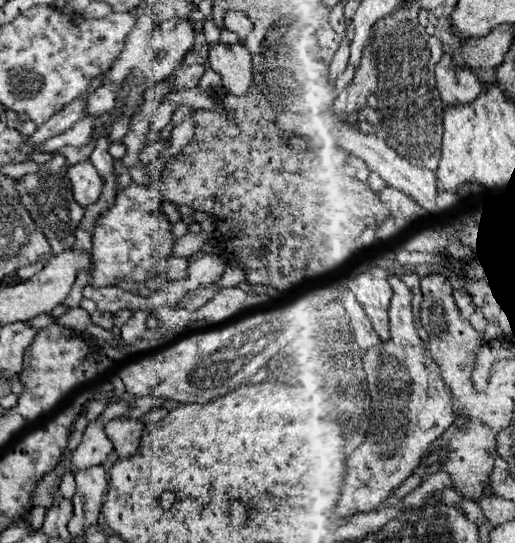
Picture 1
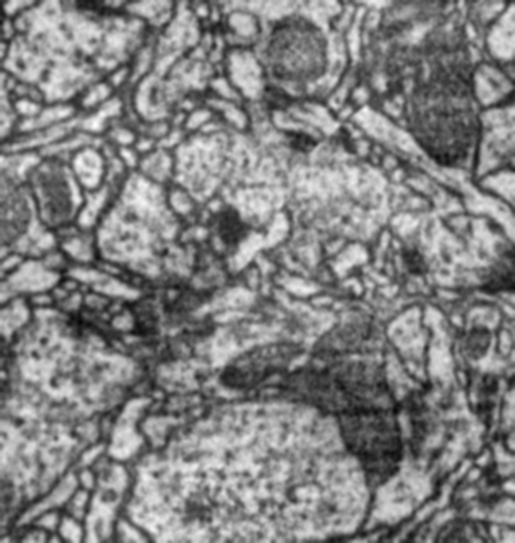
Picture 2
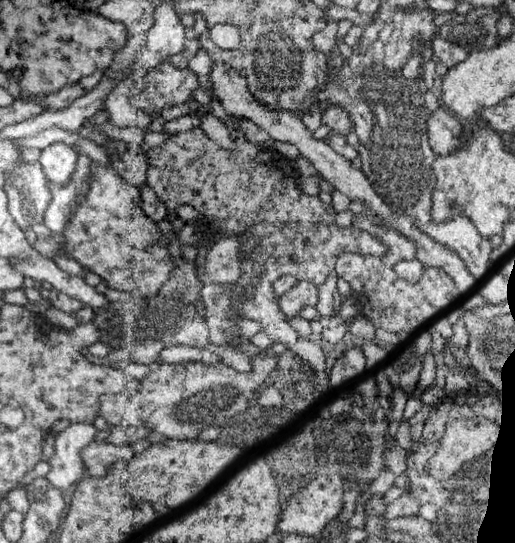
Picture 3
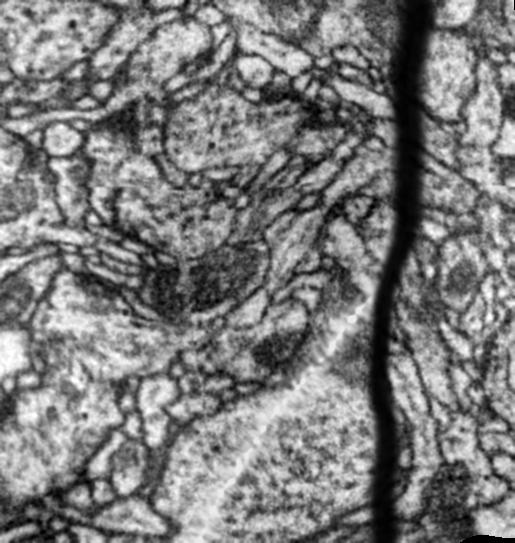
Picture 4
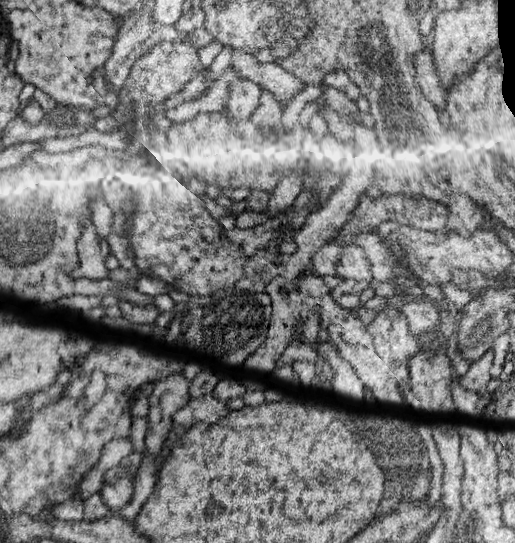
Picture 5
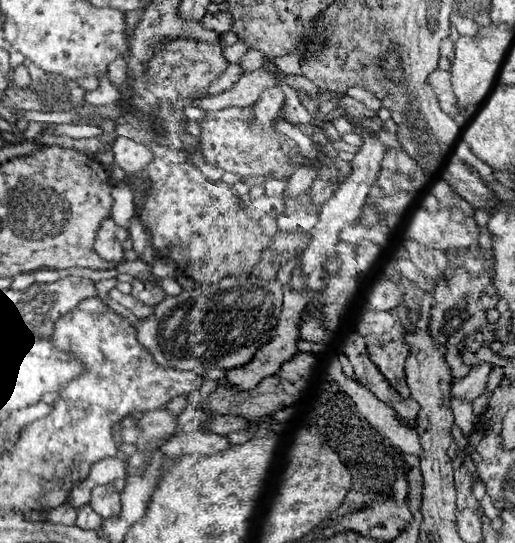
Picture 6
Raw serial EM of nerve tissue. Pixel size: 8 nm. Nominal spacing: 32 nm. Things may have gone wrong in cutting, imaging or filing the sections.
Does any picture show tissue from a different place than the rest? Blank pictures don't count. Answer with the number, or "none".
none

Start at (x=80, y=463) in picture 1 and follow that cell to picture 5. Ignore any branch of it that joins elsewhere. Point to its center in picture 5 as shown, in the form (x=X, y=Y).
(x=172, y=395)

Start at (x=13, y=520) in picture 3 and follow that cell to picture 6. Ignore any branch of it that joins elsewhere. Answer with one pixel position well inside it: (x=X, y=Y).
(x=87, y=519)

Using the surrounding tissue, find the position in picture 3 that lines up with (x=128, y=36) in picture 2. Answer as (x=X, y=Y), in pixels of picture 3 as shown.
(x=107, y=37)

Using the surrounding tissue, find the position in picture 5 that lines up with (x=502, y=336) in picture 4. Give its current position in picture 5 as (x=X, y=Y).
(x=505, y=389)

